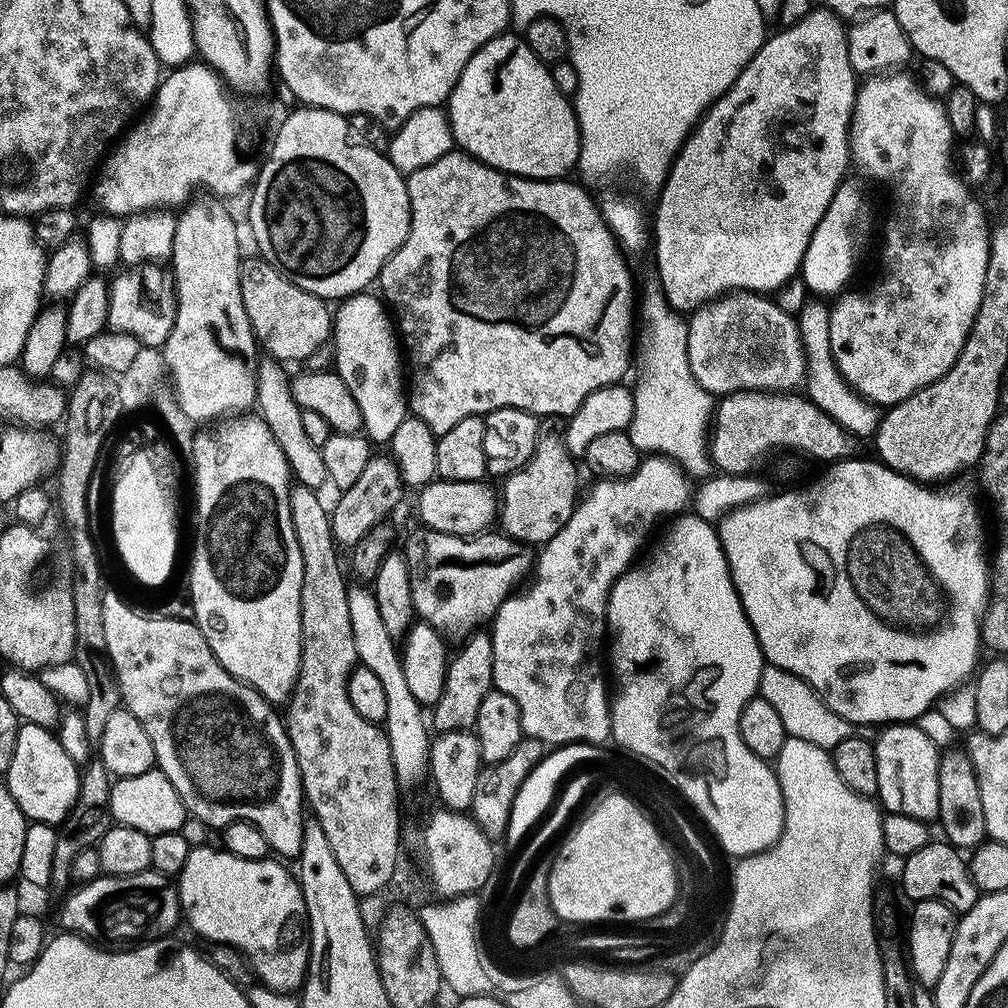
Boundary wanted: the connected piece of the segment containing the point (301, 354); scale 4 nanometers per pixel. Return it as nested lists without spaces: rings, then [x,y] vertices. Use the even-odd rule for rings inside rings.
[[[253,258],[253,260],[245,259],[241,263],[240,294],[242,296],[242,306],[246,308],[246,318],[250,318],[252,333],[256,336],[256,343],[263,351],[264,348],[268,351],[265,353],[271,359],[277,362],[289,362],[288,360],[303,362],[329,343],[334,316],[326,301],[321,296],[315,296],[306,290],[302,290],[302,286],[294,286],[294,282],[290,282],[266,261]]]

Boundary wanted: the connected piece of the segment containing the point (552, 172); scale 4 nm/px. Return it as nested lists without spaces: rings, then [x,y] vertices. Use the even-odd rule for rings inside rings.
[[[508,35],[495,36],[472,55],[447,98],[446,113],[455,147],[509,176],[526,176],[529,180],[567,177],[580,159],[580,127],[573,101],[554,86],[551,67],[530,50],[523,35]]]

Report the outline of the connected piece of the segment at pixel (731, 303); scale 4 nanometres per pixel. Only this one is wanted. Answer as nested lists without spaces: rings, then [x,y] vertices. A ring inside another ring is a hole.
[[[726,292],[687,317],[690,370],[713,397],[731,392],[791,393],[805,383],[806,361],[797,317],[758,292]]]

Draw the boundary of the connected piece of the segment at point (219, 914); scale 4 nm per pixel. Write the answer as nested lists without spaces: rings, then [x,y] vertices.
[[[196,846],[186,858],[186,864],[182,866],[174,887],[180,899],[183,919],[186,924],[188,920],[189,926],[198,935],[208,940],[217,940],[220,946],[234,946],[244,953],[252,966],[255,979],[265,988],[292,994],[303,985],[304,977],[308,974],[308,911],[302,898],[299,879],[293,873],[291,876],[284,864],[287,863],[276,858],[238,858],[220,846]]]

